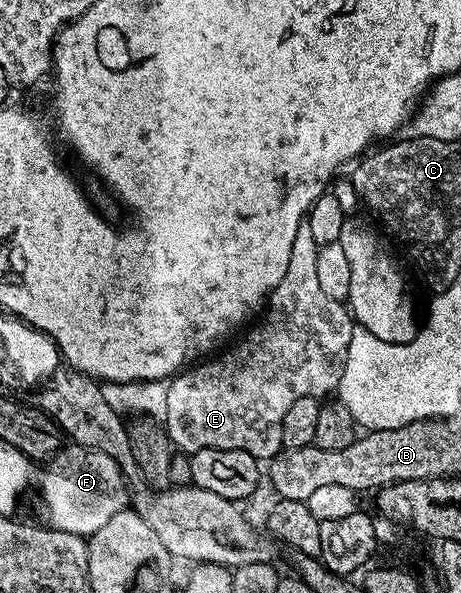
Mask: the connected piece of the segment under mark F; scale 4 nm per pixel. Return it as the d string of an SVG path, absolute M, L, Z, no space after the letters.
M71 443L59 450L46 462L47 470L43 473L43 509L47 512L46 524L53 529L69 531L73 535L90 539L94 533L101 531L113 515L117 515L129 505L128 478L124 476L118 464L99 450L84 449Z

